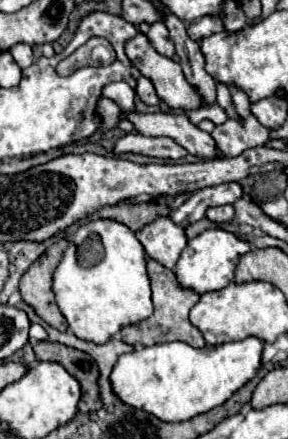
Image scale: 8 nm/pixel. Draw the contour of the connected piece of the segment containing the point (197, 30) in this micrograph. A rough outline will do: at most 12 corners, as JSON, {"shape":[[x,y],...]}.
{"shape":[[204,16],[187,27],[192,40],[199,41],[210,34],[222,32],[220,16]]}

